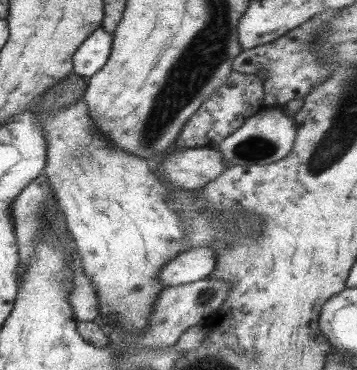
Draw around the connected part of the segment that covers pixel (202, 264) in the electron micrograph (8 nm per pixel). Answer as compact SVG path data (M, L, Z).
M209 248L181 252L159 268L156 280L163 288L202 280L214 270L215 260L215 251Z

